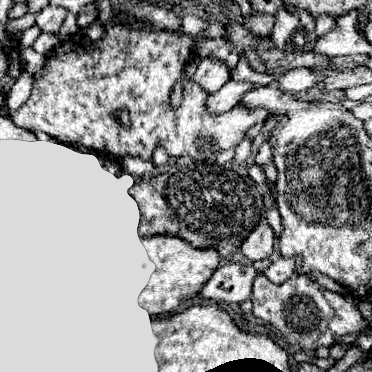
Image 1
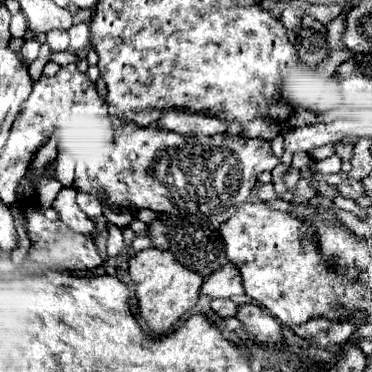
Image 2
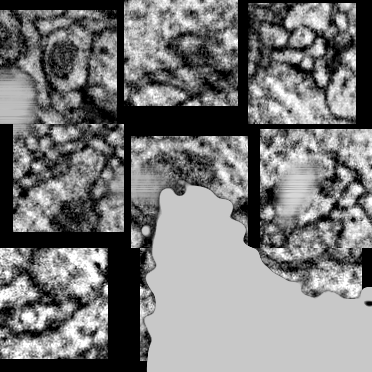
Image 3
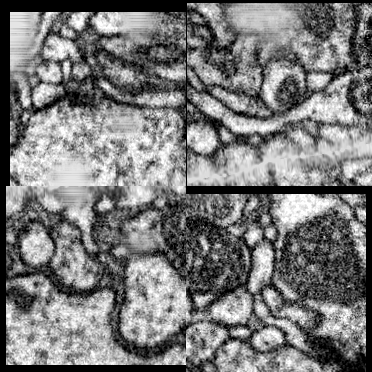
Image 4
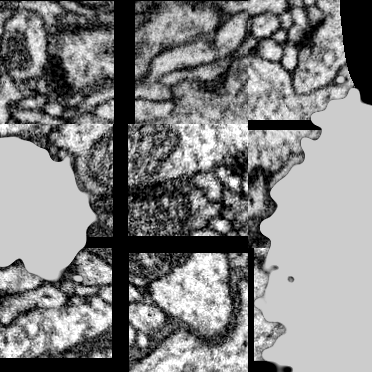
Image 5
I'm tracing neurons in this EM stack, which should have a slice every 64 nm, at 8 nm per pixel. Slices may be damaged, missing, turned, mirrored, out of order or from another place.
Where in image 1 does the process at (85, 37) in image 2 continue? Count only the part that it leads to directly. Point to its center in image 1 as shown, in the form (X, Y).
(86, 18)

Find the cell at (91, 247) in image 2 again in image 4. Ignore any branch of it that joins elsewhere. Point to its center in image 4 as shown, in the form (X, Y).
(74, 268)

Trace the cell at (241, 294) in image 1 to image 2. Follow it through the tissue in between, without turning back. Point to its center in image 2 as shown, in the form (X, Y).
(226, 310)

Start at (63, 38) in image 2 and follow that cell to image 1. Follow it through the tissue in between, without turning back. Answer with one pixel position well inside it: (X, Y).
(50, 20)

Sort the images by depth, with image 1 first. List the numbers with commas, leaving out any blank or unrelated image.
1, 4, 5, 3, 2

